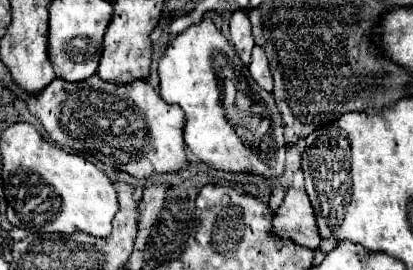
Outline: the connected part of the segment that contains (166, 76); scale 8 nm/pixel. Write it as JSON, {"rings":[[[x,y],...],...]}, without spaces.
{"rings":[[[204,18],[200,24],[184,30],[182,34],[178,34],[178,38],[174,38],[174,42],[168,46],[168,50],[158,62],[160,96],[164,98],[164,102],[178,104],[184,110],[186,114],[184,140],[198,160],[222,172],[232,174],[248,172],[264,178],[276,178],[282,172],[270,172],[270,166],[260,156],[256,156],[254,150],[250,150],[244,142],[240,142],[240,136],[236,134],[234,126],[226,120],[222,108],[220,80],[216,74],[216,64],[220,62],[220,56],[224,56],[228,62],[234,62],[236,68],[246,70],[246,66],[234,52],[232,44],[216,30],[210,18]]]}

